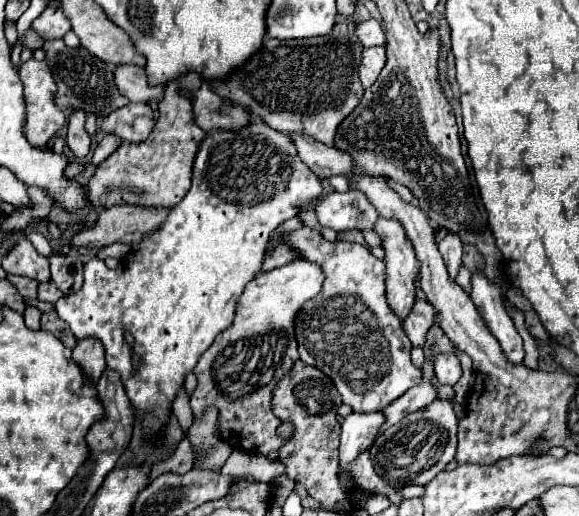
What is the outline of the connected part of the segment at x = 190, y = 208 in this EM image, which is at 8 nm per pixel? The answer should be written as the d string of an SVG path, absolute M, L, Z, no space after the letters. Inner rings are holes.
M251 116L249 120L249 126L243 126L241 130L211 130L207 132L207 136L201 140L201 146L197 150L197 156L195 156L195 164L193 164L193 178L191 178L191 188L187 192L187 196L183 198L181 204L177 204L171 214L167 216L167 220L161 224L161 230L149 234L145 238L145 242L141 242L141 246L135 246L125 258L119 260L119 268L117 270L109 270L105 266L105 262L93 258L85 264L85 282L81 286L81 290L77 294L69 294L69 296L63 296L61 300L55 302L55 310L57 310L57 316L69 324L71 332L75 334L77 340L83 340L83 338L95 338L99 340L103 346L105 346L105 358L107 358L107 368L109 370L115 370L119 376L121 376L121 382L125 386L125 392L131 400L131 406L135 410L135 414L141 416L141 428L145 430L145 434L149 434L151 440L157 440L157 430L161 430L161 426L165 426L165 418L169 418L169 410L171 410L171 404L175 400L175 396L183 390L185 386L185 376L189 372L193 372L199 356L211 346L213 338L225 330L231 322L233 322L233 310L237 306L237 298L241 296L243 288L247 282L251 282L253 276L261 274L261 268L263 268L263 260L265 260L265 252L267 252L267 244L269 244L269 236L271 232L281 226L285 220L293 218L299 214L299 210L305 206L305 204L311 204L311 202L317 202L317 198L323 196L323 184L319 180L317 174L313 174L309 170L309 166L305 166L297 154L297 148L293 146L293 140L279 132L279 130L273 130L269 124L261 122L261 118L257 116ZM125 334L131 334L135 338L135 344L129 346L127 340L125 340ZM133 356L139 356L139 364L133 366Z

